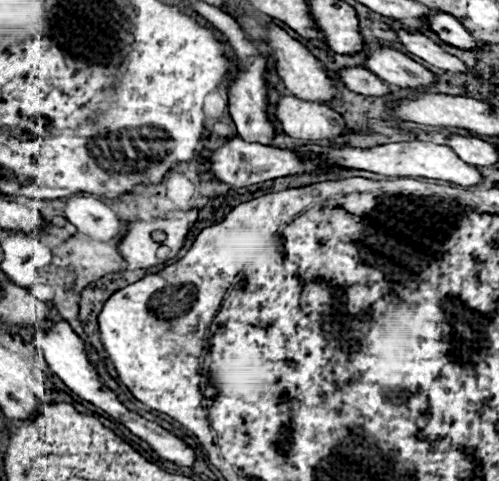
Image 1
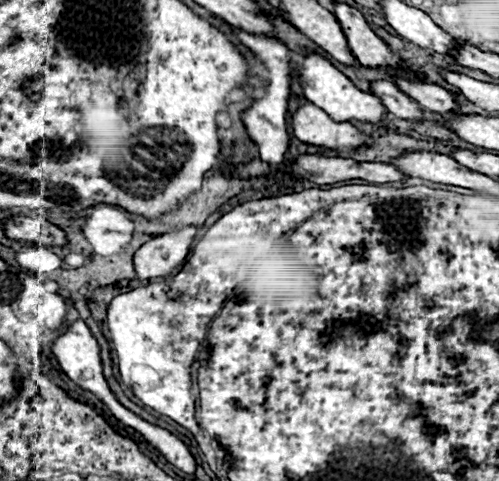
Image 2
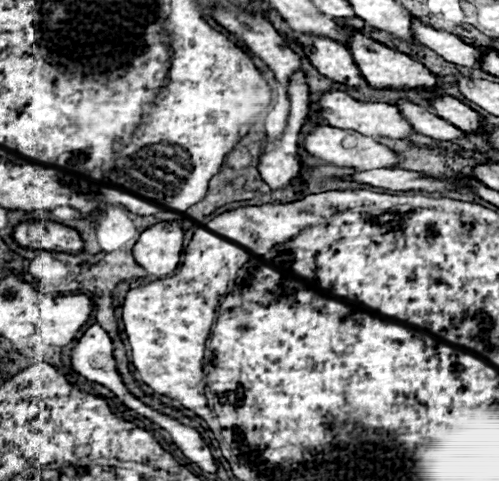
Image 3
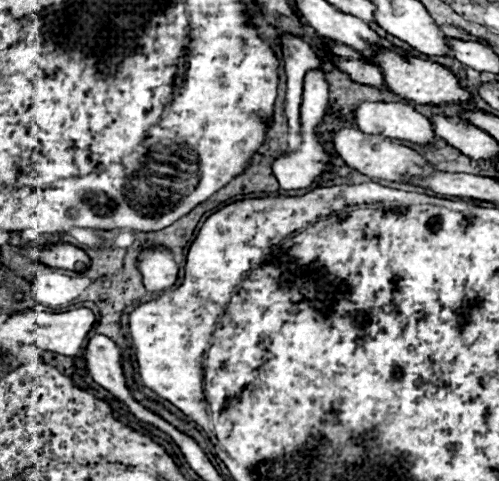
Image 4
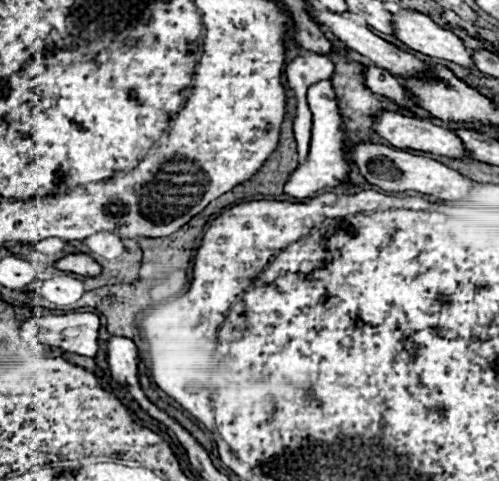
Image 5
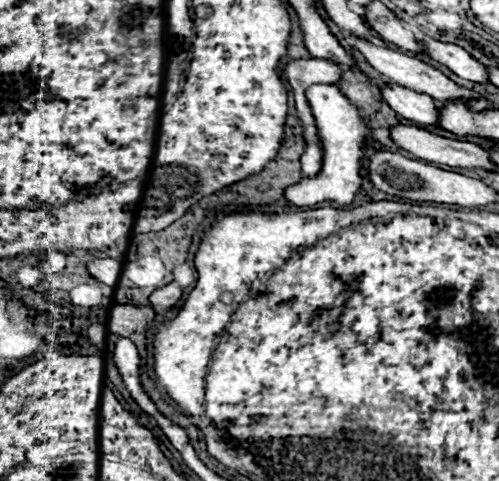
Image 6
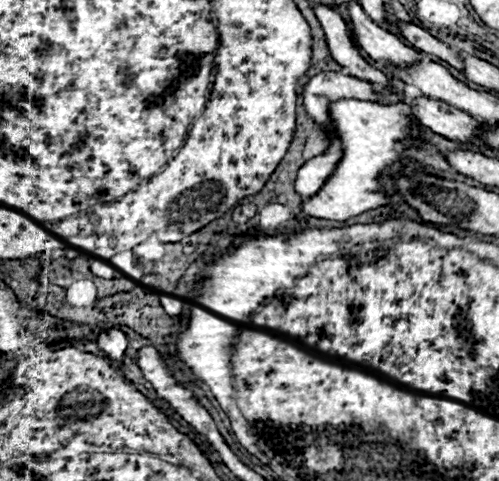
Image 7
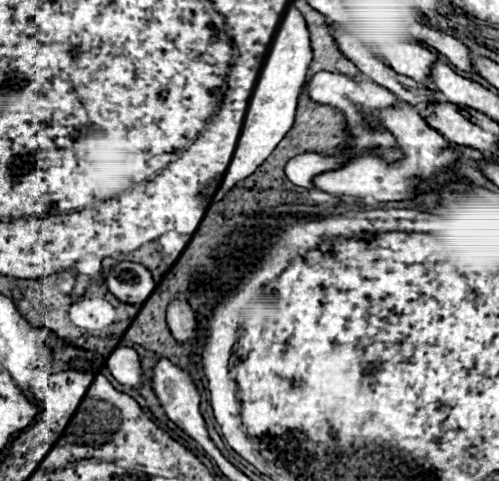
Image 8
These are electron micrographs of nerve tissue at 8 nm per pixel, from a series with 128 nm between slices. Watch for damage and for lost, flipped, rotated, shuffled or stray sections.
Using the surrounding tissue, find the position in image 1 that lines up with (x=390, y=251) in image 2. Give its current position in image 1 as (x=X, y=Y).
(x=388, y=247)

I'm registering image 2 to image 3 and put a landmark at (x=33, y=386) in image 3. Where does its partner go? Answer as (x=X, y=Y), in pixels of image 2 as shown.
(x=30, y=384)

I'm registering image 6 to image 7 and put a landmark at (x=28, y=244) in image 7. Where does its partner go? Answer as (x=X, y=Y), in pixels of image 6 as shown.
(x=31, y=252)

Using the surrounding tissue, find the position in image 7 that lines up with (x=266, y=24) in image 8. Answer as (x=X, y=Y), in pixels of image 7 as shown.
(x=251, y=10)

